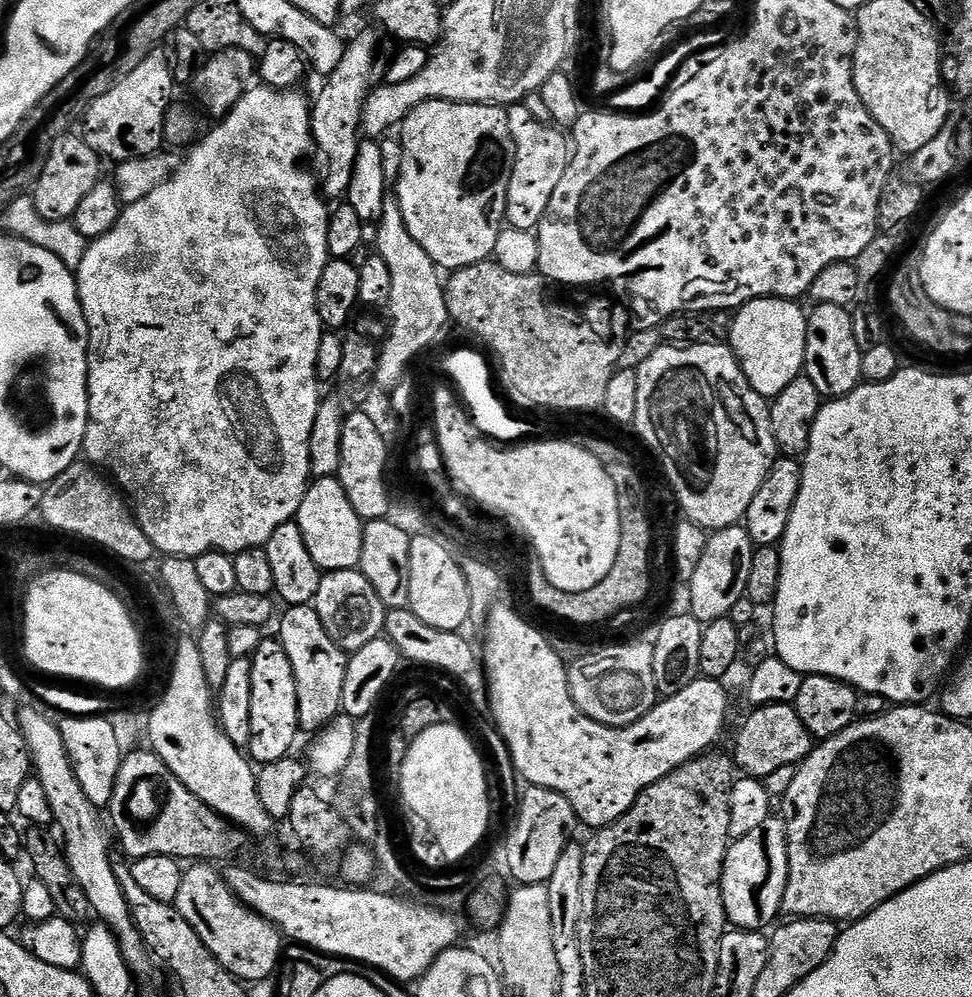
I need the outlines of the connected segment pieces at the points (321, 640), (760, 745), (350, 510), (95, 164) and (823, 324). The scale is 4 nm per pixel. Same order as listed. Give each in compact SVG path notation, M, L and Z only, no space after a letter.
M293 604L287 609L288 613L284 617L281 615L280 620L280 633L278 633L278 639L280 644L286 650L287 656L290 657L290 666L294 666L294 682L298 686L298 722L300 723L301 729L305 733L315 734L321 732L324 727L327 726L336 716L341 715L342 709L344 707L344 687L346 686L346 670L348 669L348 661L350 659L349 653L345 652L343 649L339 648L335 644L334 639L330 638L329 634L326 632L325 626L322 626L322 620L316 613L315 608L312 604Z
M768 704L764 708L756 708L744 720L740 733L736 736L736 752L734 763L744 776L763 778L774 774L781 766L799 766L811 754L814 737L806 726L802 726L802 718L798 718L795 707L790 704Z
M321 476L309 483L294 523L302 530L306 550L310 550L310 558L314 558L321 573L346 571L359 565L365 521L361 520L354 506L350 506L350 498L346 498L346 490L336 476Z
M69 134L58 138L48 151L42 178L38 178L36 183L34 203L38 214L42 214L42 218L47 220L71 221L82 198L86 198L86 194L90 194L90 190L94 190L94 186L101 183L100 164L101 156L85 142L83 135Z
M816 304L813 312L807 313L806 354L804 355L803 375L818 386L821 397L845 396L859 388L862 381L862 358L857 342L854 342L854 322L852 312L842 306Z

